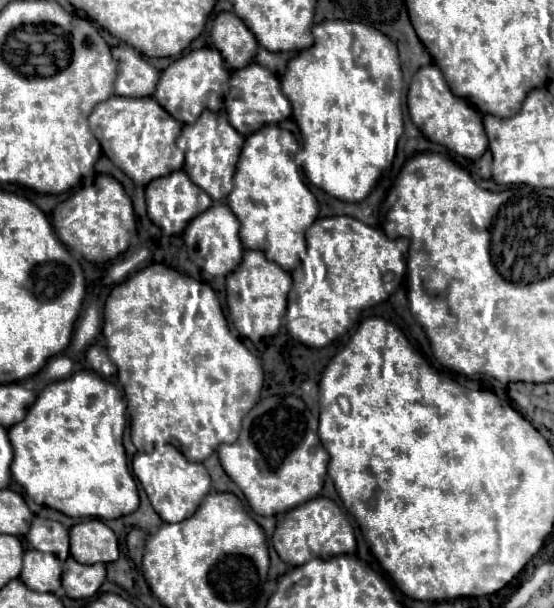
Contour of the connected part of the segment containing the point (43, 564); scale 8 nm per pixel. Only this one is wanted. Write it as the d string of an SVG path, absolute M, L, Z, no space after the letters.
M27 550L19 578L31 590L57 592L61 588L61 562L57 560L57 556Z

